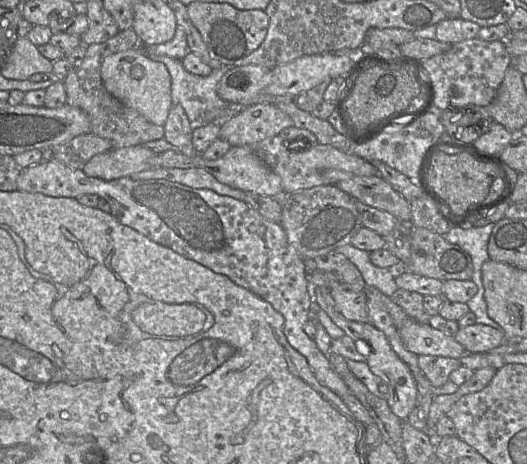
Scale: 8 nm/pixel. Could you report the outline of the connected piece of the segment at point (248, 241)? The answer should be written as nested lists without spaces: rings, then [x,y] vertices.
[[[58,160],[42,161],[22,169],[17,187],[20,191],[50,197],[78,198],[92,194],[105,199],[110,204],[110,214],[123,225],[215,273],[227,276],[270,303],[284,317],[283,333],[288,343],[306,358],[318,382],[338,396],[351,393],[330,365],[328,356],[304,332],[306,322],[311,319],[313,303],[308,264],[289,244],[280,223],[265,219],[243,201],[209,189],[195,189],[164,179],[122,177],[106,181],[89,177],[82,169],[70,168]]]

